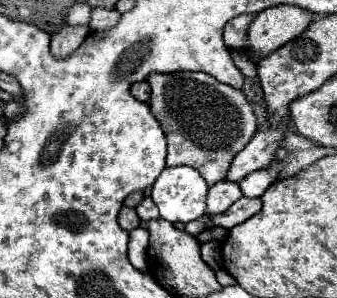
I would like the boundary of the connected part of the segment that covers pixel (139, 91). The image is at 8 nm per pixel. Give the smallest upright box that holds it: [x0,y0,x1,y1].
[131,82,151,102]

